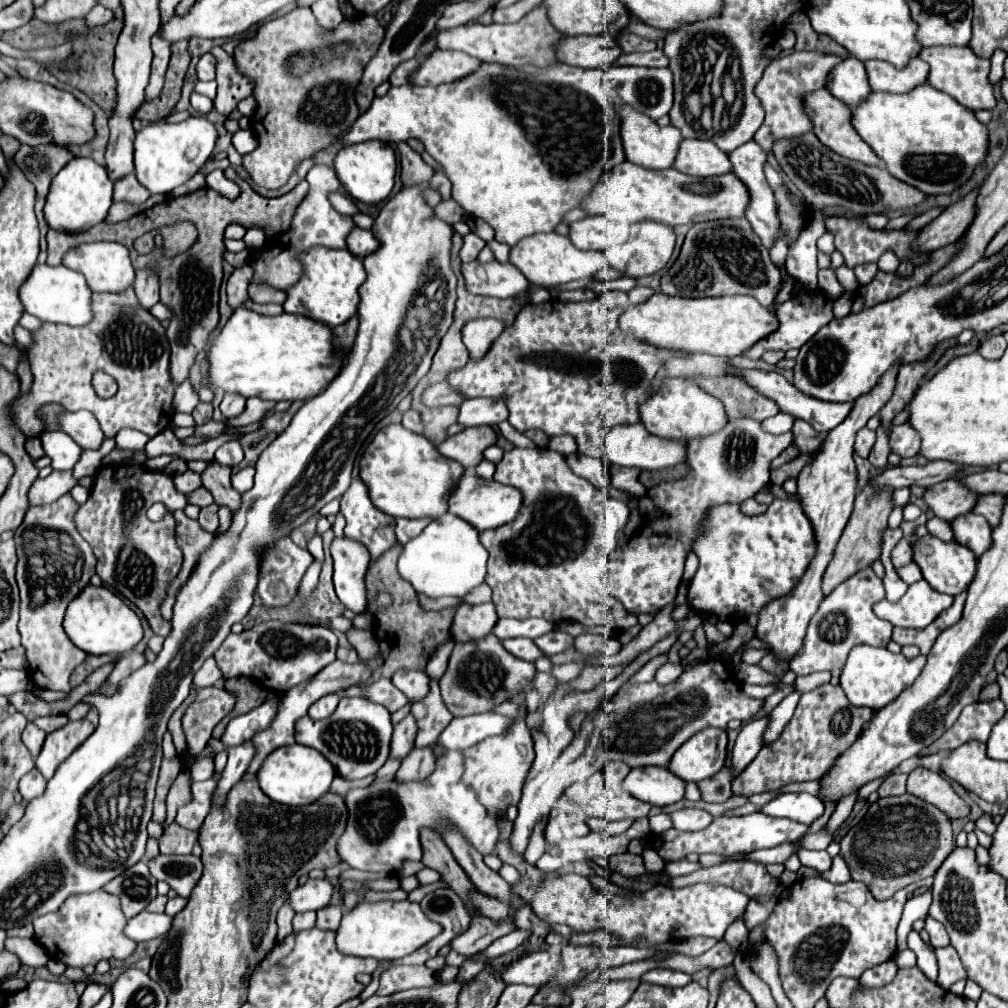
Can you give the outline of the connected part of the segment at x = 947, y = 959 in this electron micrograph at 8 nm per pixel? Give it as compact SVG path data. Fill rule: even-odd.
M952 946L940 948L936 950L938 956L938 966L940 966L940 986L944 986L946 990L958 982L958 980L966 980L966 970L956 954L956 950L952 950Z

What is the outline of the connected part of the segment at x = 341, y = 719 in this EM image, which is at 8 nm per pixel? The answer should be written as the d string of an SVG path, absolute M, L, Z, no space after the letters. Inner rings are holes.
M342 698L330 718L312 720L310 716L304 716L300 722L296 722L296 742L316 748L320 754L324 754L326 760L346 780L374 774L388 760L390 738L390 712L382 704L370 702L366 698Z

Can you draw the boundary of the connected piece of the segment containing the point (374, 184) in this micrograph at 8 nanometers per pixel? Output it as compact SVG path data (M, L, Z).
M368 140L362 144L350 144L338 150L334 156L334 170L346 194L358 202L378 204L388 198L396 180L396 152L390 144L380 140Z

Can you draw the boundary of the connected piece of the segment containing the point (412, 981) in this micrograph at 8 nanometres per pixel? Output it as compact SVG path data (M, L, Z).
M394 966L388 968L380 978L378 996L388 996L392 992L408 990L408 988L420 988L420 986L432 986L436 982L436 972L428 966Z

